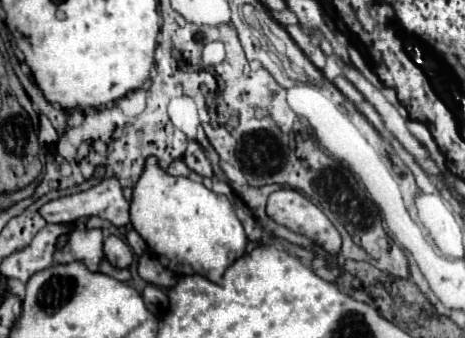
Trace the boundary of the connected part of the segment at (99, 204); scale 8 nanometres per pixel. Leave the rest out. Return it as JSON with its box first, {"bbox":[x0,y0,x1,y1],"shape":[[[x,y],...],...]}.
{"bbox":[41,177,129,227],"shape":[[[115,177],[103,179],[87,191],[79,191],[41,207],[41,215],[47,223],[75,221],[81,217],[97,215],[115,227],[125,227],[129,223],[129,203],[123,197],[123,187]]]}

